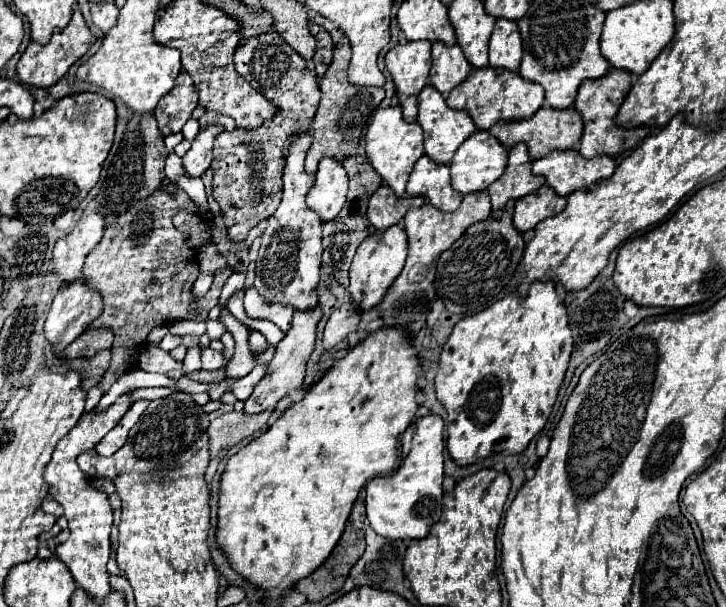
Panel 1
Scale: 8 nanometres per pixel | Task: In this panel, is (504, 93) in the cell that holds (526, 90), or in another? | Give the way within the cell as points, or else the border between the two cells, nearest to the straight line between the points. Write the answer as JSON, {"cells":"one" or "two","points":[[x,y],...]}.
{"cells":"one","points":[[515,89]]}

